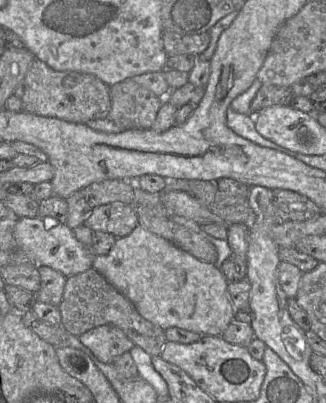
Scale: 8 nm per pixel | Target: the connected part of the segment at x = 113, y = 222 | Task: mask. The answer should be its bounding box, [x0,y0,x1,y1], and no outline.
[85,204,138,238]

